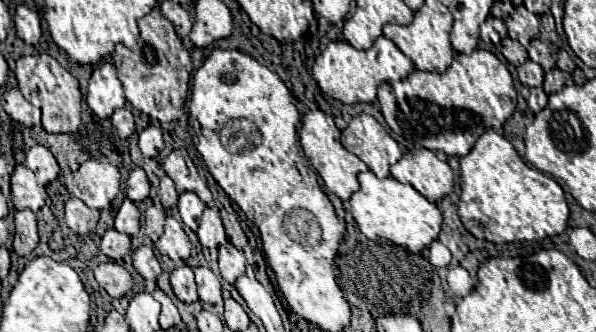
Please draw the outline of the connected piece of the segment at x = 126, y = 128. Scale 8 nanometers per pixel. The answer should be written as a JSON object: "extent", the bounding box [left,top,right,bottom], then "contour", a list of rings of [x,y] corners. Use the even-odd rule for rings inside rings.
{"extent":[111,108,135,138],"contour":[[[119,108],[115,110],[115,114],[111,116],[113,126],[117,128],[121,138],[129,138],[135,132],[135,122],[133,122],[133,114],[129,108]]]}

